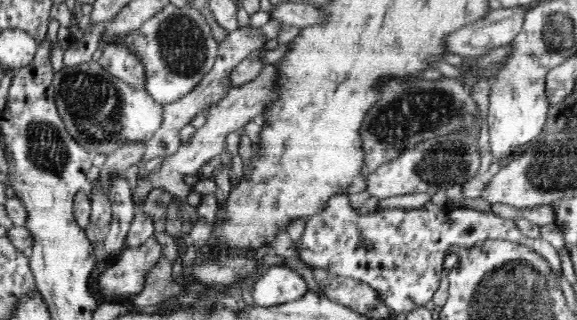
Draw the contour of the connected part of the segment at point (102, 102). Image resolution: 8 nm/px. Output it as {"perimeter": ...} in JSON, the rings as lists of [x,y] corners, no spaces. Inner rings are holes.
{"perimeter":[[[85,62],[85,64],[79,64],[79,66],[65,66],[63,69],[59,70],[57,74],[54,75],[53,87],[56,91],[55,104],[63,123],[65,124],[67,133],[81,145],[81,147],[87,149],[92,155],[93,154],[111,154],[117,150],[123,144],[132,142],[147,142],[149,138],[161,128],[161,122],[163,122],[163,105],[161,103],[155,102],[155,99],[147,93],[145,89],[135,89],[129,84],[122,82],[119,78],[108,74],[105,69],[103,69],[98,62]]]}

